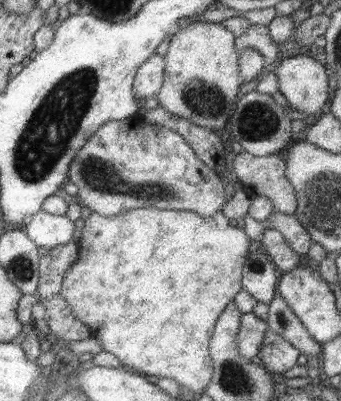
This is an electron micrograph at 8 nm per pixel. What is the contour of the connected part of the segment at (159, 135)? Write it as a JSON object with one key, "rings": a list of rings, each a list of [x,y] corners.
{"rings":[[[131,115],[125,120],[106,122],[93,132],[67,166],[66,181],[77,187],[76,196],[83,206],[91,213],[105,218],[128,210],[157,207],[158,210],[188,211],[205,219],[223,208],[223,203],[227,201],[232,190],[221,182],[215,170],[211,170],[197,158],[179,134],[145,122],[138,115]]]}

